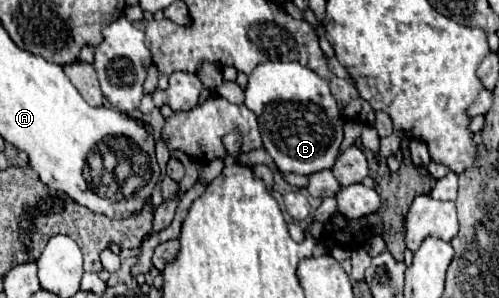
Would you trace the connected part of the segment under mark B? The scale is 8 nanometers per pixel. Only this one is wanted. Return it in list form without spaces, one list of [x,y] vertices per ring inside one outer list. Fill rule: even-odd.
[[[298,61],[260,63],[246,85],[246,107],[256,111],[264,149],[282,173],[312,175],[332,169],[344,139],[344,121],[326,79]]]

